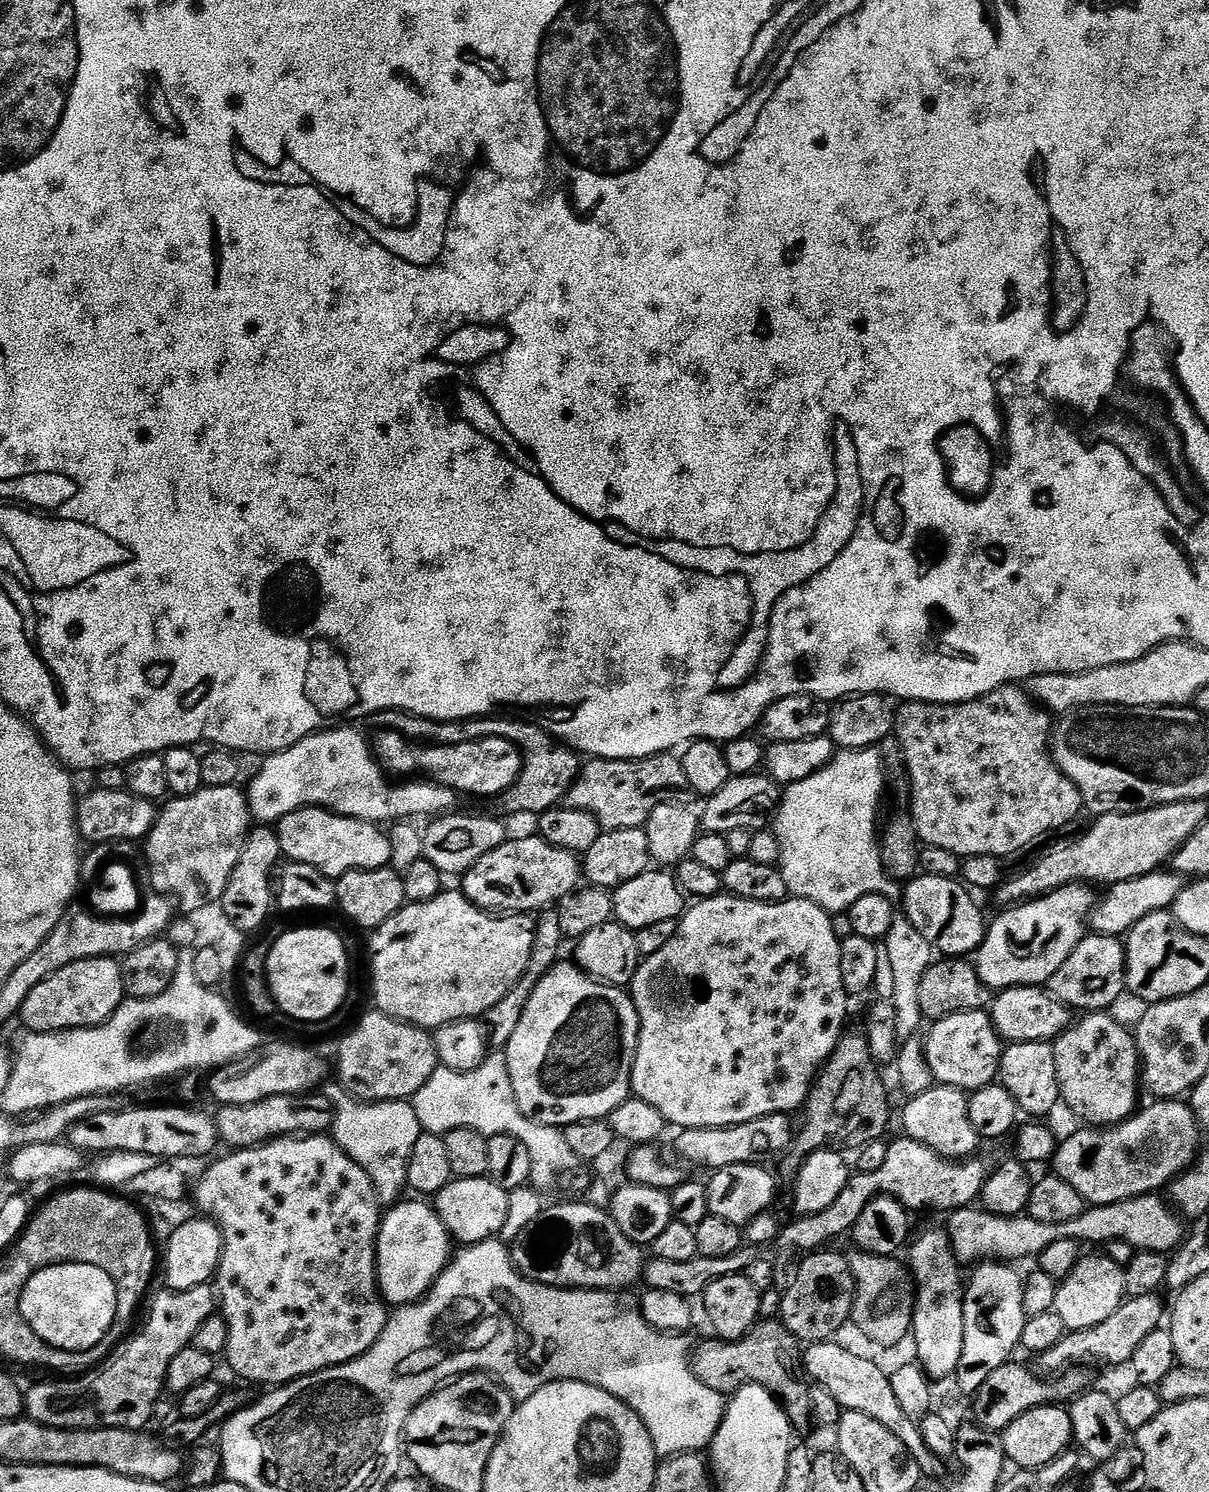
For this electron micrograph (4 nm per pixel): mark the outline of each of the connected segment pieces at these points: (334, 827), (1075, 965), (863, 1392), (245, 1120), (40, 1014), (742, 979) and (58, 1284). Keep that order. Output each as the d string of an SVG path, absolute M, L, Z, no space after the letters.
M296 808L281 817L274 831L280 840L281 853L289 861L314 866L319 872L331 874L352 864L374 864L381 859L382 845L377 829L371 823L343 816L329 808Z
M1090 934L1084 945L1081 945L1080 951L1071 959L1071 963L1065 965L1057 977L1053 977L1049 991L1077 1011L1105 1011L1113 1007L1113 1003L1123 994L1126 986L1124 946L1121 940Z
M818 1340L811 1344L814 1345L804 1354L804 1368L814 1380L812 1382L827 1391L835 1400L837 1407L859 1410L869 1414L870 1418L874 1418L886 1431L902 1442L904 1449L910 1454L911 1460L914 1461L917 1471L921 1475L934 1475L940 1465L940 1460L927 1448L919 1425L905 1419L901 1408L893 1400L889 1373L880 1370L872 1362L855 1357L849 1351L836 1345L833 1340Z
M278 1094L277 1096L266 1096L261 1100L256 1100L253 1104L230 1104L219 1109L220 1113L214 1116L214 1132L220 1136L228 1146L255 1146L261 1142L266 1142L277 1136L294 1136L297 1134L312 1134L319 1129L322 1122L320 1113L329 1101L323 1095L308 1096L312 1094Z
M94 956L68 964L34 986L34 990L30 990L30 994L24 999L22 1017L24 1016L25 1029L47 1032L87 1025L93 1019L92 1008L111 1010L125 999L124 980L126 981L126 976L121 961L111 956Z
M727 890L713 896L697 896L693 904L675 917L677 926L667 943L658 950L641 955L626 984L632 1001L632 1048L624 1063L622 1092L629 1100L637 1100L654 1110L669 1125L678 1128L721 1128L737 1124L746 1118L779 1113L783 1100L792 1100L807 1089L823 1059L839 1042L854 1011L850 982L846 982L844 940L838 938L834 918L836 913L809 896L793 894L785 900L767 900L743 896Z
M49 1264L38 1270L25 1284L22 1290L20 1312L26 1324L34 1334L44 1340L50 1347L58 1347L66 1351L79 1352L87 1349L88 1344L99 1332L107 1330L111 1324L117 1323L116 1318L116 1284L102 1270L93 1264Z

